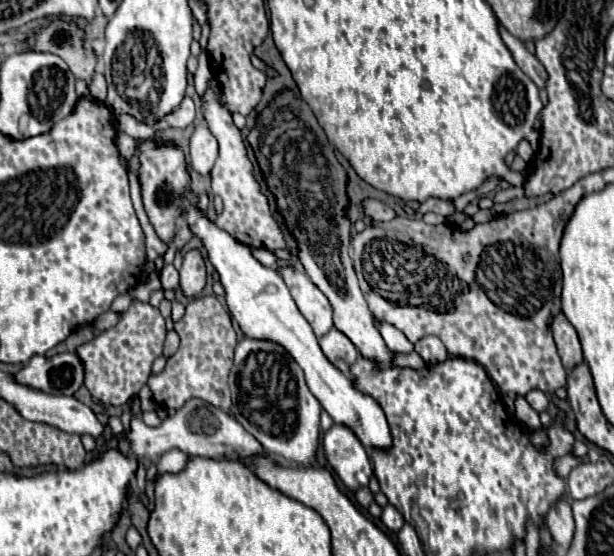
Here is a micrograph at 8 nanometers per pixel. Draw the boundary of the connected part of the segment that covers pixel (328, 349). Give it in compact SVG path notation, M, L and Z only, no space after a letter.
M336 328L320 338L320 348L324 356L342 372L348 372L358 358L358 350L354 348L354 344Z

